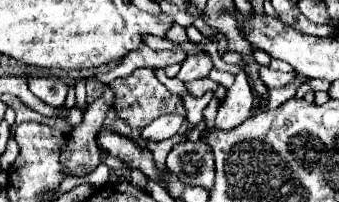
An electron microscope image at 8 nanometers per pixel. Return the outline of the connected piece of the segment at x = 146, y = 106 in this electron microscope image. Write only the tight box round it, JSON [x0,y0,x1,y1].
[110,69,182,127]

